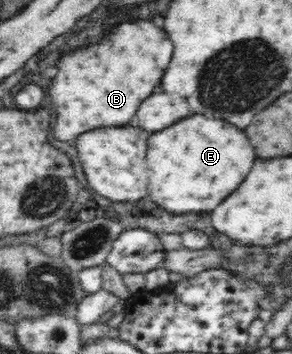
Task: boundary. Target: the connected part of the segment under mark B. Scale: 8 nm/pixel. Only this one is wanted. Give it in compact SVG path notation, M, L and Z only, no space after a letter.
M144 20L120 24L98 46L82 50L82 58L64 58L58 80L50 88L56 106L56 138L70 142L84 132L130 124L140 104L154 94L170 60L170 38Z

